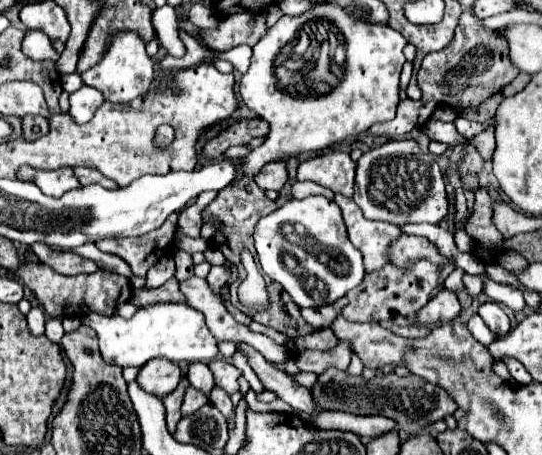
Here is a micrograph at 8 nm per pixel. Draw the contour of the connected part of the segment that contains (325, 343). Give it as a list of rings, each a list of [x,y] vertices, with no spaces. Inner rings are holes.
[[[322,328],[310,336],[304,336],[304,338],[298,338],[296,342],[296,348],[316,348],[316,350],[330,350],[338,344],[338,338],[334,336],[334,332],[330,328]]]

